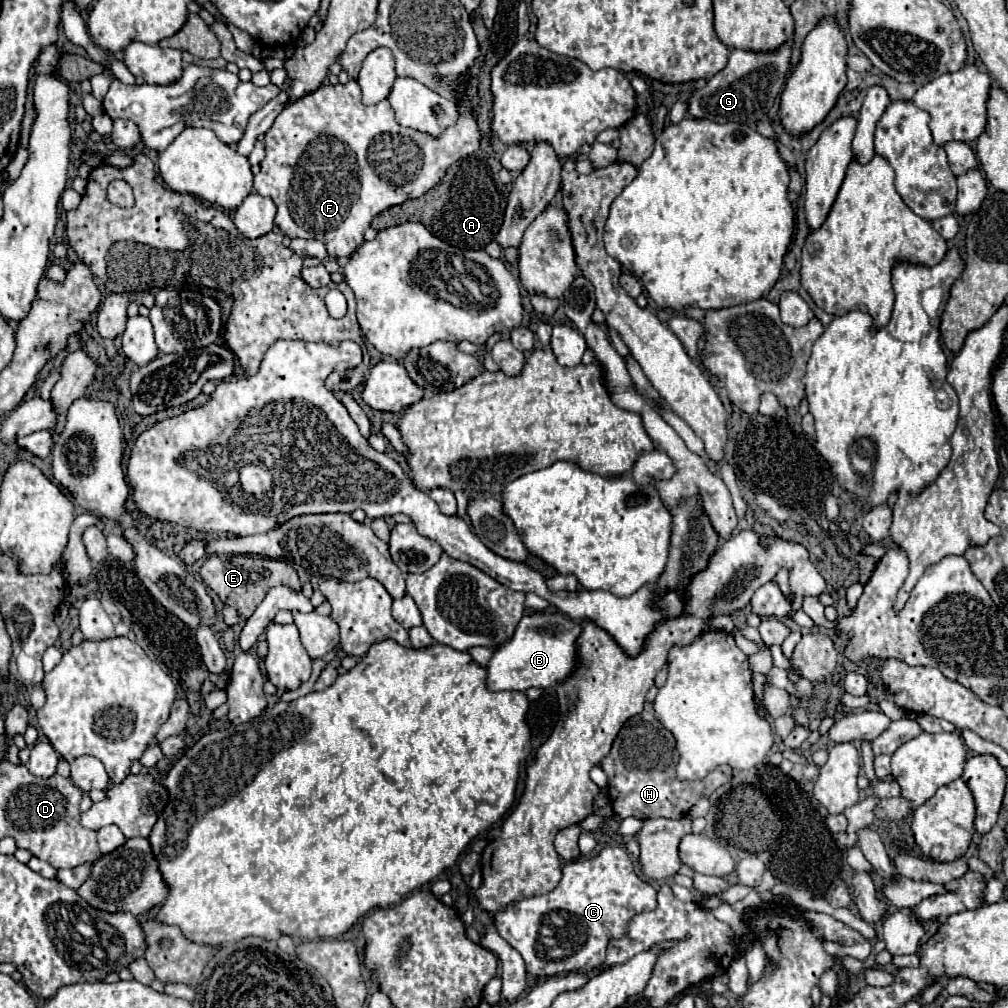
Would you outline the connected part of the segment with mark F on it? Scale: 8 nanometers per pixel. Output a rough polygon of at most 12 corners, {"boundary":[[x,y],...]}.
{"boundary":[[356,80],[290,102],[254,176],[284,236],[350,256],[482,134],[438,138]]}

